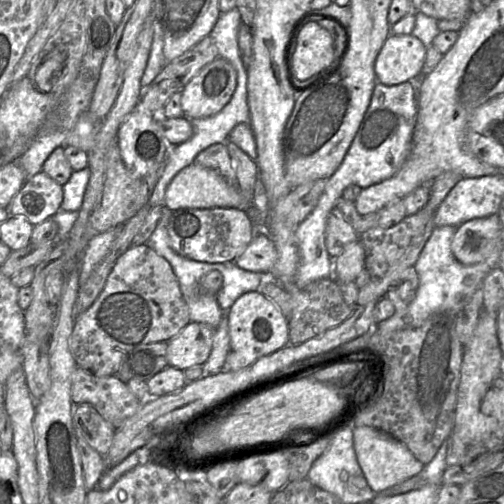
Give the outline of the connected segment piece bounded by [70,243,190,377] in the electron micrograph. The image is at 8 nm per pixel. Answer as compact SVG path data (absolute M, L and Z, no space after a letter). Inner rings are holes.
M146 243L132 245L117 259L95 302L75 318L70 351L76 365L86 372L98 377L111 376L116 374L125 356L133 349L154 342L169 342L189 322L189 308L171 265Z

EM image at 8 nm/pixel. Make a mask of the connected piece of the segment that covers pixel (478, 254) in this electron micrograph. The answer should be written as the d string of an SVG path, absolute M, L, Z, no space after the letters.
M498 214L474 218L460 224L451 241L451 251L458 262L473 265L491 253L501 231Z

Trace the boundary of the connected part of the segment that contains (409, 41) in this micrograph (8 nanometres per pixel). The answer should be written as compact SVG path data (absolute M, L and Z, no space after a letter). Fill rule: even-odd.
M391 33L375 60L377 82L392 86L423 76L426 50L427 46L412 34Z

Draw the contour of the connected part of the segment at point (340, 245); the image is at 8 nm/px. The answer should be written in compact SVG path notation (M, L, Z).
M338 206L334 207L328 217L326 226L326 247L332 258L338 257L346 246L359 239L352 224L344 217Z

